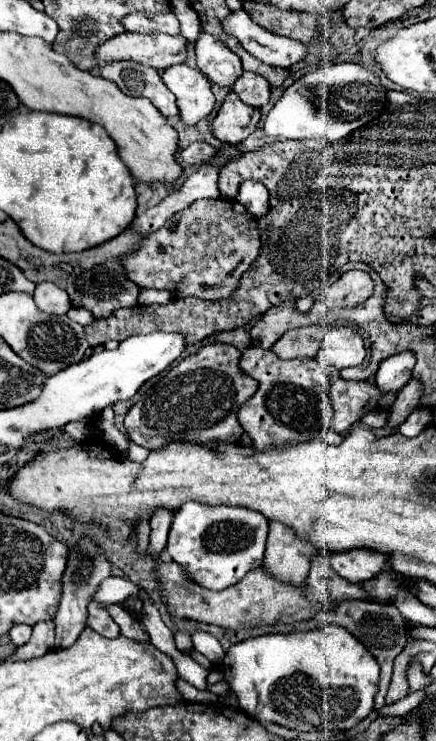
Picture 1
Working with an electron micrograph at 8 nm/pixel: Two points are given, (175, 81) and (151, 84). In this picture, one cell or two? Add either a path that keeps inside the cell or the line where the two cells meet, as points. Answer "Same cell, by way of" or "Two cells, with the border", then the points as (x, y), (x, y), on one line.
Two cells, with the border (160, 73), (164, 85), (166, 85), (166, 87), (168, 87), (168, 89), (175, 95), (176, 103), (178, 104), (179, 115)

